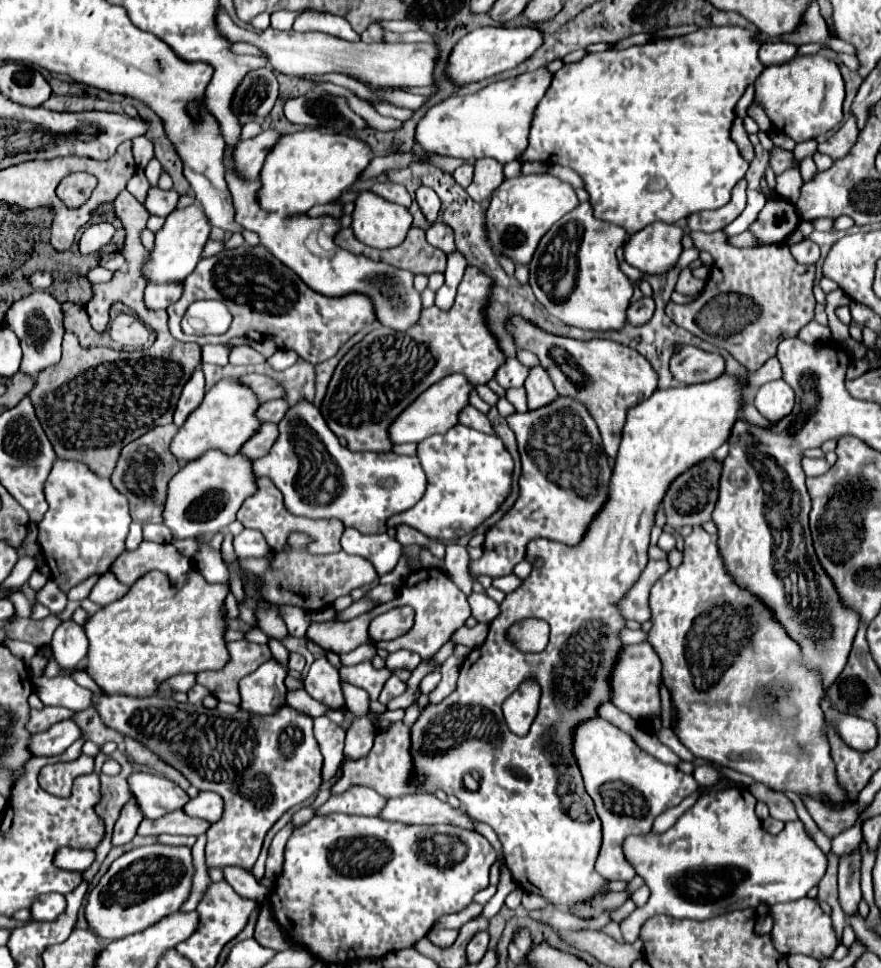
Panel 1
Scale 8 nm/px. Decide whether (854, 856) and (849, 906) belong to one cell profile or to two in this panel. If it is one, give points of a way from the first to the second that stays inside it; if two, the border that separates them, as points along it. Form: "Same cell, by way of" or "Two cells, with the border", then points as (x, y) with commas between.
Same cell, by way of (854, 881)

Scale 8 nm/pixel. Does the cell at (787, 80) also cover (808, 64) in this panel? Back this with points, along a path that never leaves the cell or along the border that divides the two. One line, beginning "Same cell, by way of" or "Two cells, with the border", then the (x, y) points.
Same cell, by way of (796, 92), (799, 69)

